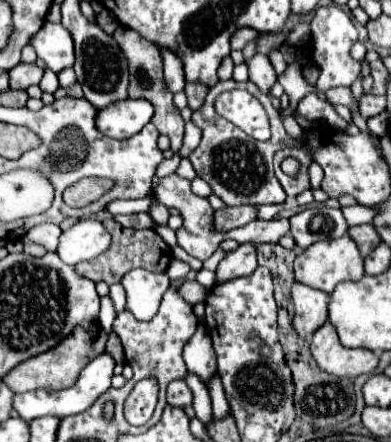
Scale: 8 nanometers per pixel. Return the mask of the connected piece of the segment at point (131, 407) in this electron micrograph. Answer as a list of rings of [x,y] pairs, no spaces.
[[[144,379],[140,383],[136,383],[136,387],[132,389],[132,393],[126,399],[124,405],[124,415],[132,425],[144,425],[150,417],[152,411],[156,407],[156,399],[158,399],[158,383],[156,379]]]

